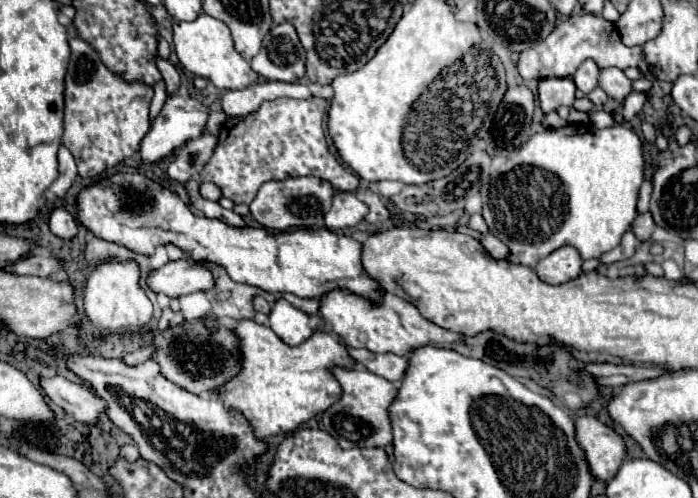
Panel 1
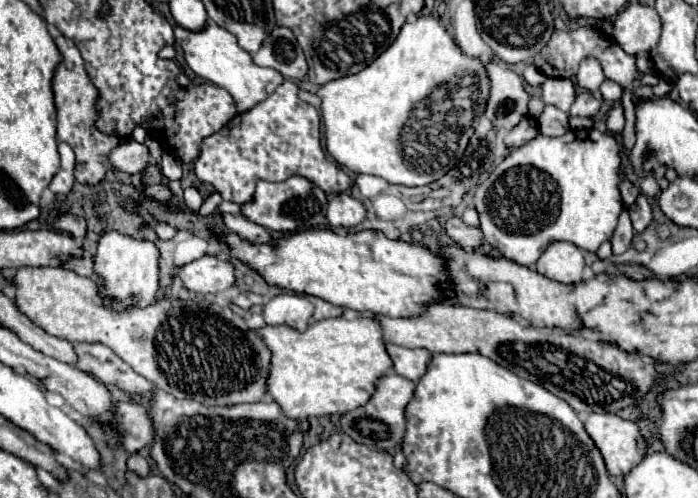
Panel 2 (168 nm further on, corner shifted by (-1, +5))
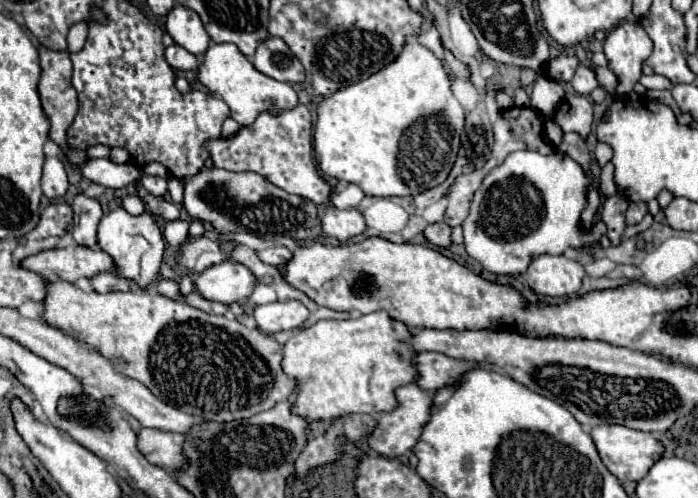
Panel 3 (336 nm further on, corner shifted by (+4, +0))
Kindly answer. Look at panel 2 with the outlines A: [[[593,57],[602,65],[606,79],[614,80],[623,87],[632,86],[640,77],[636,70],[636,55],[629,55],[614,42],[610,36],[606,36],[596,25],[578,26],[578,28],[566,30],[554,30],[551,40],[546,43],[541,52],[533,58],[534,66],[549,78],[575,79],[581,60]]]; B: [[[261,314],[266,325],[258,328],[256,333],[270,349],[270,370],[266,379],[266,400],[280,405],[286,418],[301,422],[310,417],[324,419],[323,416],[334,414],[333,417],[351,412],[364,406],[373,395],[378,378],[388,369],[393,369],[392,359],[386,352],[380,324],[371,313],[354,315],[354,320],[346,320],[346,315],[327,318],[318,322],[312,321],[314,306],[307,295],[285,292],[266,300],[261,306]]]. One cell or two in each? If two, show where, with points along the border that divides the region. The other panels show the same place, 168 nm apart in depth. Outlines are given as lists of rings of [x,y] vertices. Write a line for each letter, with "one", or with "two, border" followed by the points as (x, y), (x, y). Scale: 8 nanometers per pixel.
A: one
B: two, border (312, 321), (303, 331), (298, 331), (283, 324), (266, 325)

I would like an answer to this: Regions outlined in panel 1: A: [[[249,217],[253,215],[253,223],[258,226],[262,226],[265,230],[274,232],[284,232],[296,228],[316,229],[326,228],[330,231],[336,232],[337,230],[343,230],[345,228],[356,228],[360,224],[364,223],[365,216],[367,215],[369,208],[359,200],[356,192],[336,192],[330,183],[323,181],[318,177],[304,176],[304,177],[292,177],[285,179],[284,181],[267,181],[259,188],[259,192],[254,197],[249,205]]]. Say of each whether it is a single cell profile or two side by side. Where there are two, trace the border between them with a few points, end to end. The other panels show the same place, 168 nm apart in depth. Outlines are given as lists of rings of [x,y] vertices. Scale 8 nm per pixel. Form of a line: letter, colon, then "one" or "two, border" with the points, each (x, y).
A: two, border (336, 192), (332, 196), (329, 209), (323, 217), (323, 224), (325, 226)

